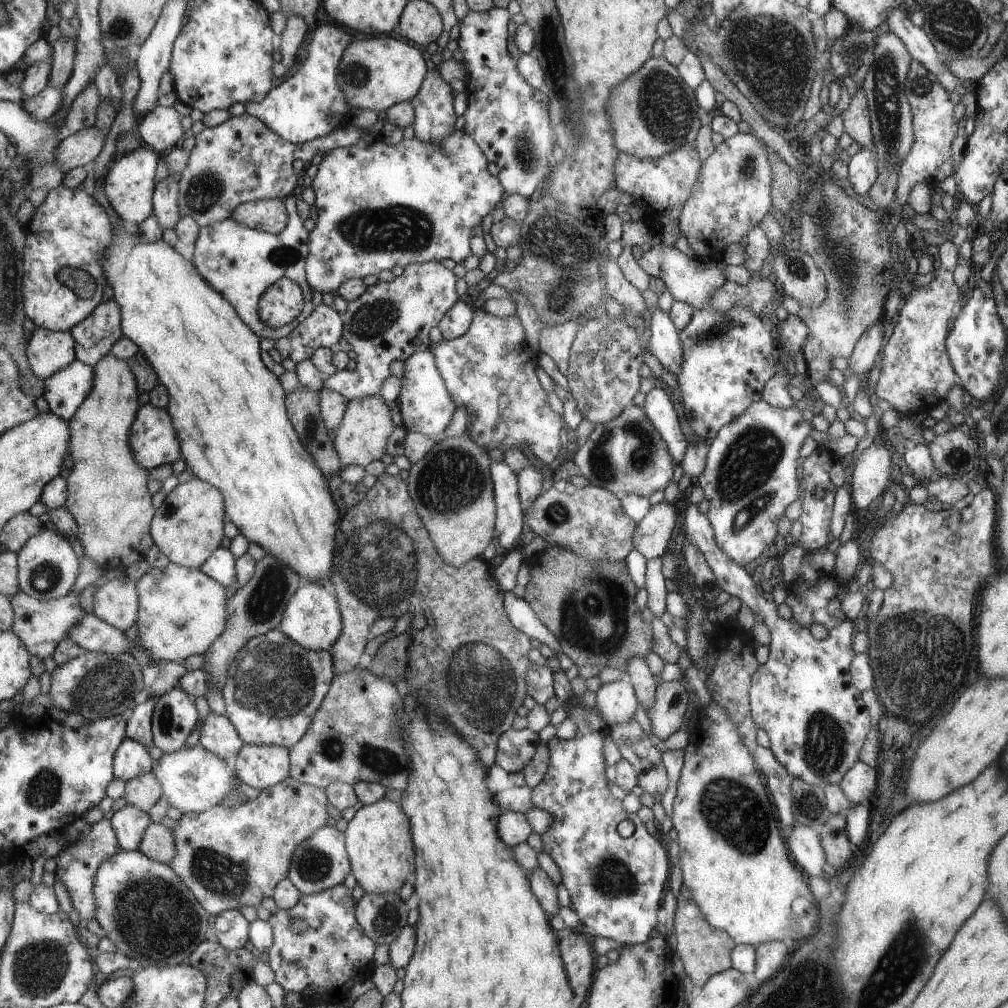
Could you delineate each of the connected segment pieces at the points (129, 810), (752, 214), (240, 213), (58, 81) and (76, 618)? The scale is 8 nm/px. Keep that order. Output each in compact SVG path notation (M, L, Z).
M133 805L118 810L112 819L118 834L120 848L126 851L139 851L145 833L152 825L152 816Z
M735 134L723 139L703 160L698 180L694 182L678 220L692 253L689 256L703 259L703 256L709 256L707 252L719 252L727 244L741 242L755 224L760 224L763 214L769 212L773 171L766 150L756 136Z
M282 198L257 199L244 202L230 218L237 222L271 234L282 233L289 224L288 208Z
M77 35L71 38L62 36L61 39L52 43L54 57L52 58L52 73L49 81L49 85L52 87L64 89L71 78L77 56L76 38Z
M20 590L11 598L16 614L12 629L19 635L19 638L22 638L30 653L39 658L41 662L44 663L55 652L59 641L69 638L71 629L74 629L74 626L87 616L80 596L81 593L71 591L64 597L42 601Z

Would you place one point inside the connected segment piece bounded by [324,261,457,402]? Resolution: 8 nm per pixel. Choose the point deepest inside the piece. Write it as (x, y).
(390, 320)

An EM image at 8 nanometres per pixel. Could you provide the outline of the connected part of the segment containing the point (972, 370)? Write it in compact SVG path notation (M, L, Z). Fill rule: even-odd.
M991 281L978 282L973 290L967 292L955 320L952 322L946 347L950 362L959 375L960 384L977 405L987 400L999 388L999 374L1003 370L1005 356L1005 330L1001 330L999 318L995 314L995 304L991 300Z

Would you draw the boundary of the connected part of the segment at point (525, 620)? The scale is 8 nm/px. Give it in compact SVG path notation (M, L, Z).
M504 591L503 608L509 622L519 632L546 644L553 652L561 651L556 636L535 616L523 597L515 596L512 591Z

